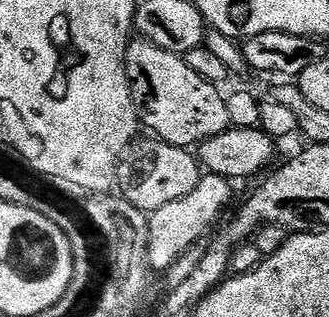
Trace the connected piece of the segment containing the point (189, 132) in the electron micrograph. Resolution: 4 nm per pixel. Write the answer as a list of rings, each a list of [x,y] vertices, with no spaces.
[[[135,39],[136,41],[129,40],[127,42],[126,48],[124,50],[124,62],[127,65],[128,69],[128,84],[132,87],[132,95],[135,101],[135,104],[139,106],[142,110],[142,121],[149,125],[151,132],[155,134],[157,138],[161,141],[165,141],[166,143],[170,143],[171,145],[178,145],[181,147],[194,147],[197,146],[200,142],[205,141],[206,139],[213,137],[214,135],[221,133],[222,130],[229,128],[229,111],[228,105],[225,101],[225,98],[220,97],[220,93],[215,84],[211,81],[207,81],[206,79],[202,79],[202,75],[198,75],[198,71],[190,71],[190,67],[184,61],[183,56],[179,53],[171,53],[170,51],[166,51],[162,47],[158,47],[157,45],[152,45],[148,41],[143,39]]]

